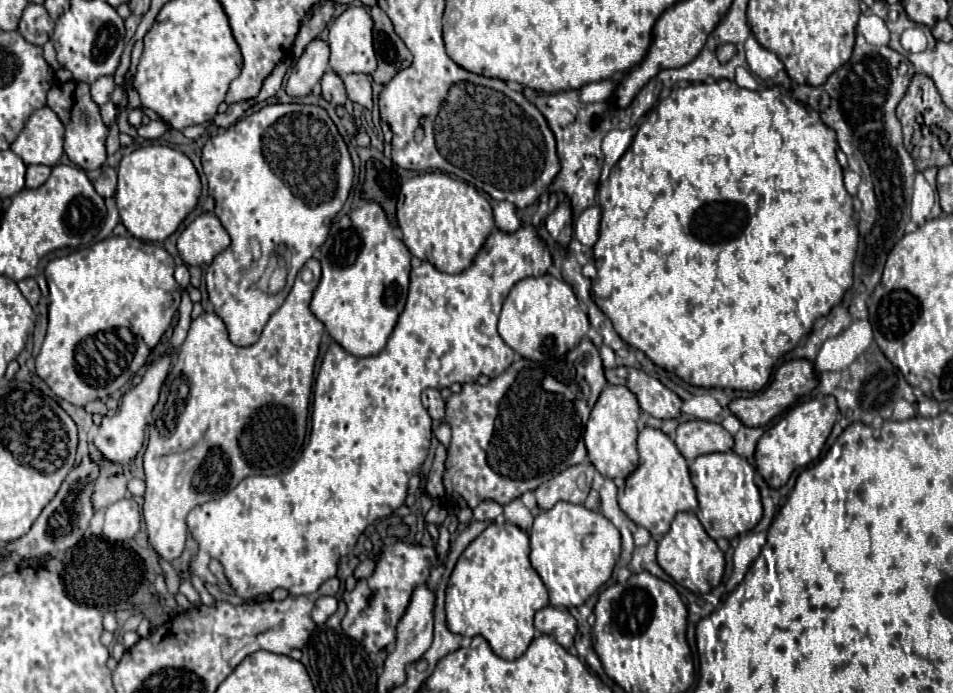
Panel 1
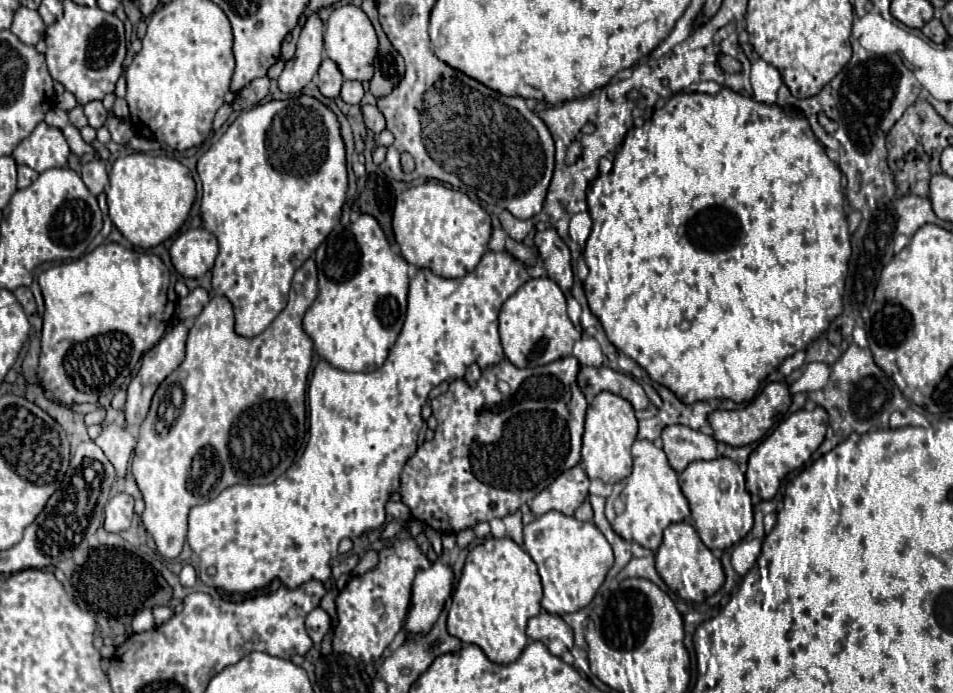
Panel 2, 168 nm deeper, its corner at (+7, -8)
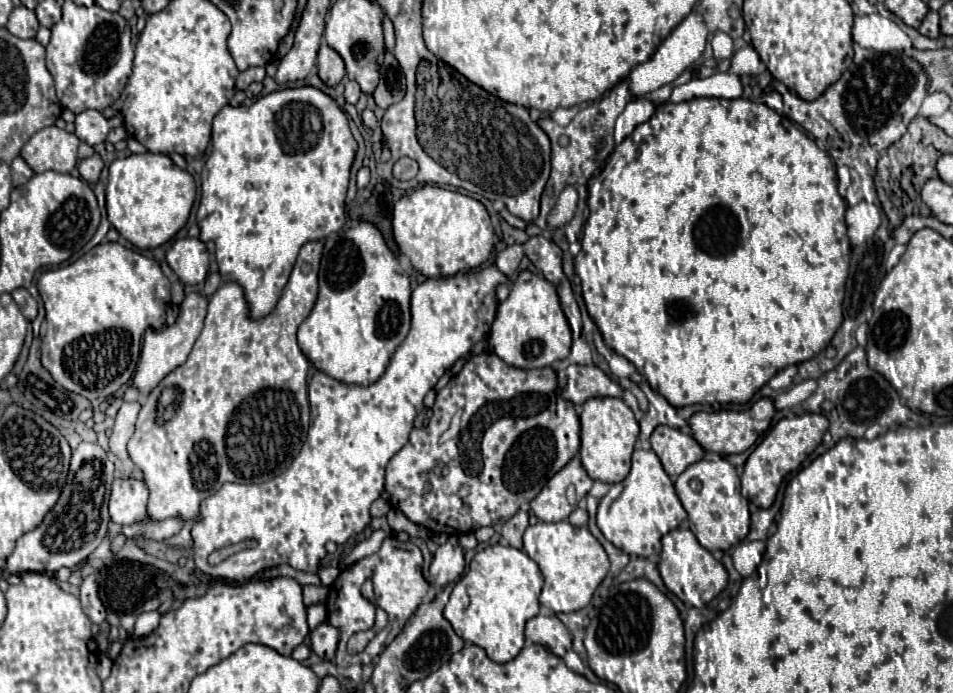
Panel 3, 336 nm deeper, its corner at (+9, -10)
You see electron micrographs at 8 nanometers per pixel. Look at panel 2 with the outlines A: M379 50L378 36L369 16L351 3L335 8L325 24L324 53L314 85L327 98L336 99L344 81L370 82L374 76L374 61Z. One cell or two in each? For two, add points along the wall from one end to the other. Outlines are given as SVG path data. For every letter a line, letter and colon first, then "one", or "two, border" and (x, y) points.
A: two, border (325, 56), (338, 67), (344, 80)

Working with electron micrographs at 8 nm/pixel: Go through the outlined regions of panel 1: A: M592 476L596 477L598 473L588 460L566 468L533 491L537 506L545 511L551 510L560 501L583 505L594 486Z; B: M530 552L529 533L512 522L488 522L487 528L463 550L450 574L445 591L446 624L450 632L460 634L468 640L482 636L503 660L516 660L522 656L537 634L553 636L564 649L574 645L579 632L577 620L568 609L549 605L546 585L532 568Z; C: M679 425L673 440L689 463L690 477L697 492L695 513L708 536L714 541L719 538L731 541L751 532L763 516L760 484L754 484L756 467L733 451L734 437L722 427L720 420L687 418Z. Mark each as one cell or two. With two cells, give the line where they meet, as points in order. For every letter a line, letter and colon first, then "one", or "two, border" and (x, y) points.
A: one
B: two, border (549, 605), (542, 607), (534, 614), (533, 625), (537, 633)
C: two, border (732, 451), (704, 453), (698, 455), (689, 463)

